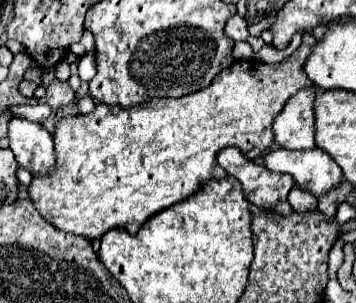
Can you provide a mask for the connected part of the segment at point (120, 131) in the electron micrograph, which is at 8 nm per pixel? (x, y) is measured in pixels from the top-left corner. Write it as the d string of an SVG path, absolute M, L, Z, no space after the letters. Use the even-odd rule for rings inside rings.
M307 31L303 33L303 41L299 45L299 49L289 55L285 61L281 63L275 63L275 65L267 65L267 63L261 63L261 61L235 61L231 67L223 69L217 77L215 77L215 83L211 83L211 87L203 87L203 91L195 91L195 95L183 95L179 99L151 99L139 107L113 107L113 105L105 105L105 103L99 103L95 107L95 111L87 113L87 115L73 115L73 117L63 117L59 123L57 123L57 131L55 131L55 155L57 155L57 171L53 175L33 175L33 181L29 185L29 195L31 195L31 201L35 205L35 209L49 221L53 223L55 227L63 229L63 231L69 231L69 233L75 233L75 235L83 235L87 237L89 241L93 239L99 239L103 233L107 233L109 229L115 229L115 227L123 227L127 229L130 234L135 235L137 231L143 227L143 223L155 215L157 211L163 211L183 199L187 199L189 195L195 195L199 189L201 189L201 183L207 183L211 179L225 179L227 173L219 167L217 163L217 153L223 149L223 147L237 147L241 149L241 153L247 157L247 159L257 159L261 157L263 153L267 153L273 145L273 119L281 113L281 109L285 107L285 103L301 89L309 89L309 87L315 87L315 83L311 83L303 71L303 63L307 61L307 57L311 55L313 47L315 47L315 37Z

